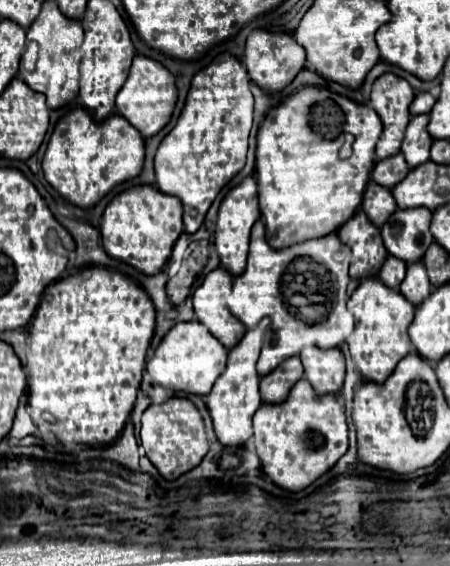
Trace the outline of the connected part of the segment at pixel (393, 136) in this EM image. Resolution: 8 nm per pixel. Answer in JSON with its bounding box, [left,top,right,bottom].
[370,73,414,159]

